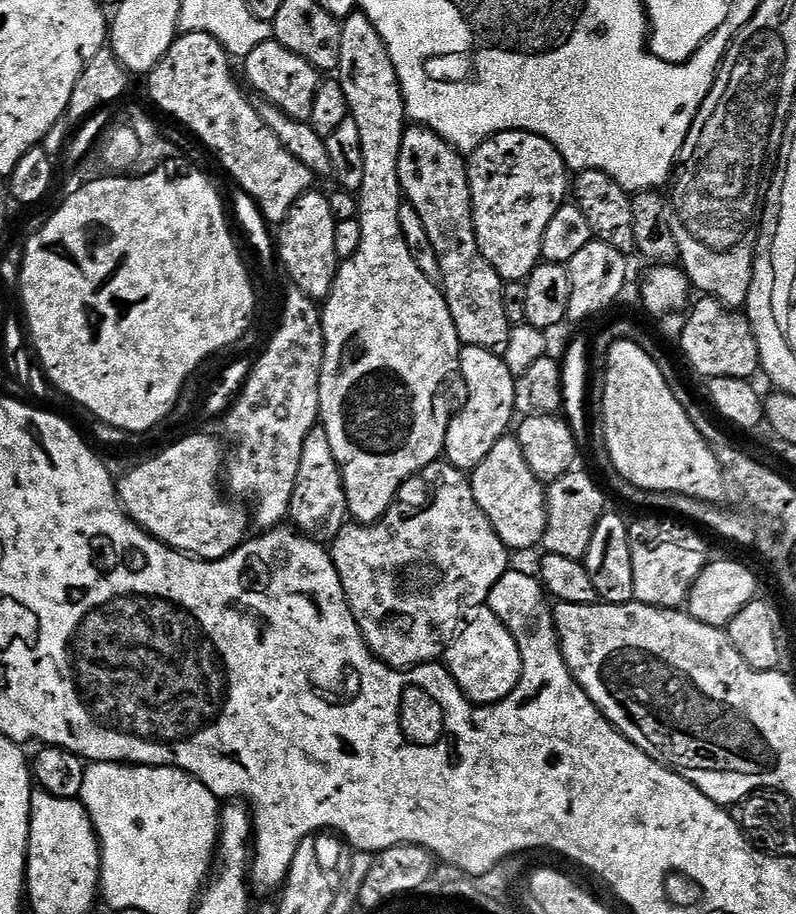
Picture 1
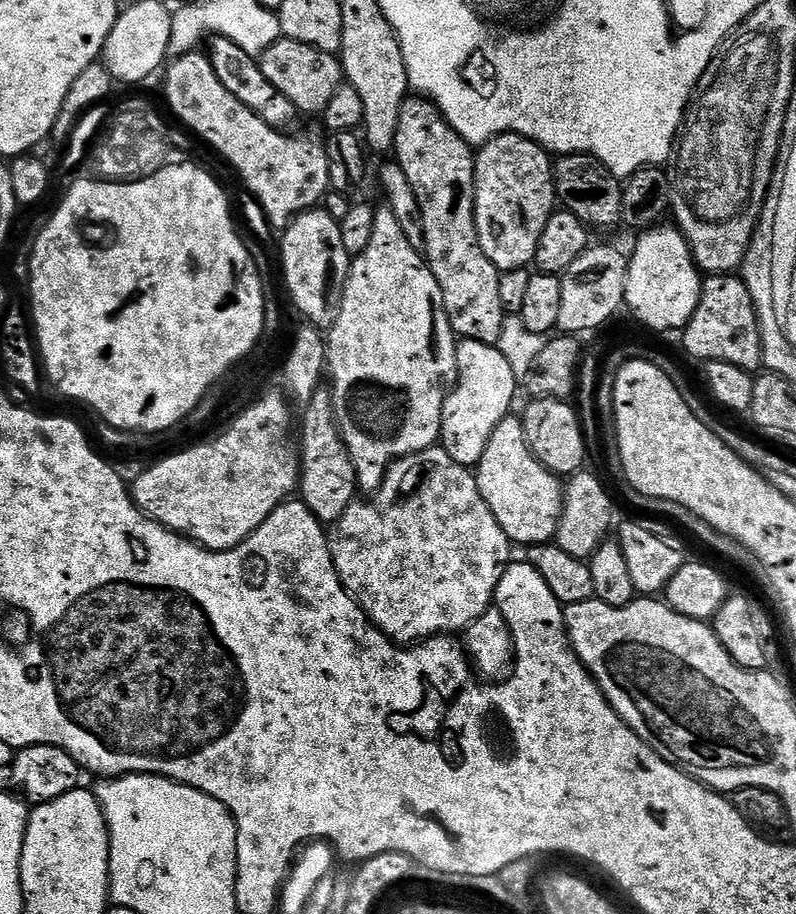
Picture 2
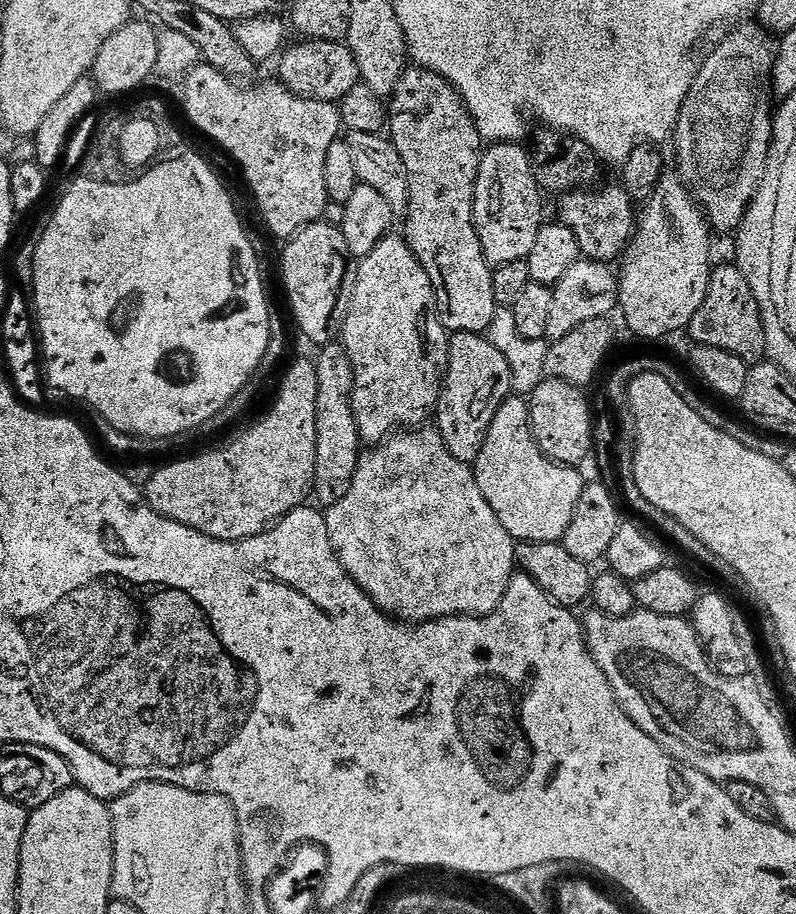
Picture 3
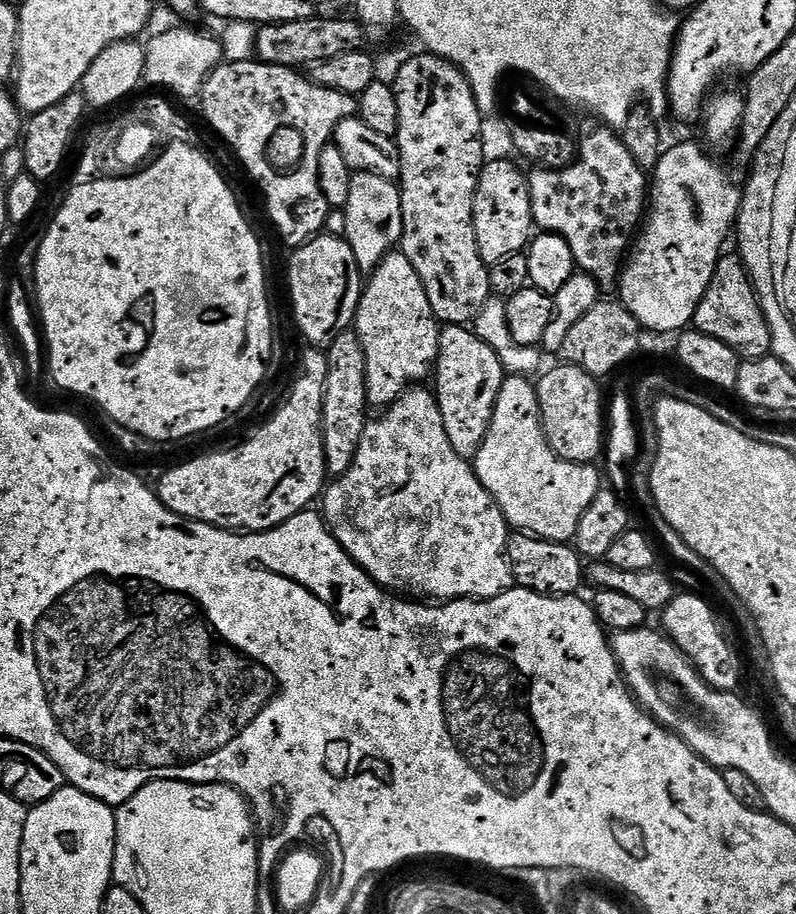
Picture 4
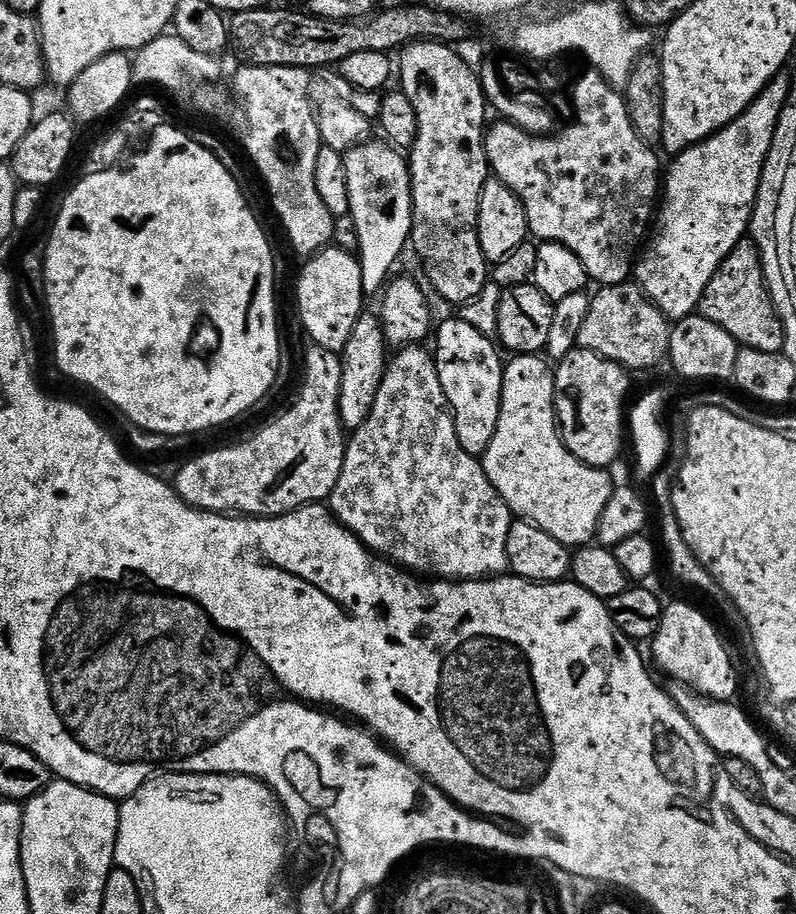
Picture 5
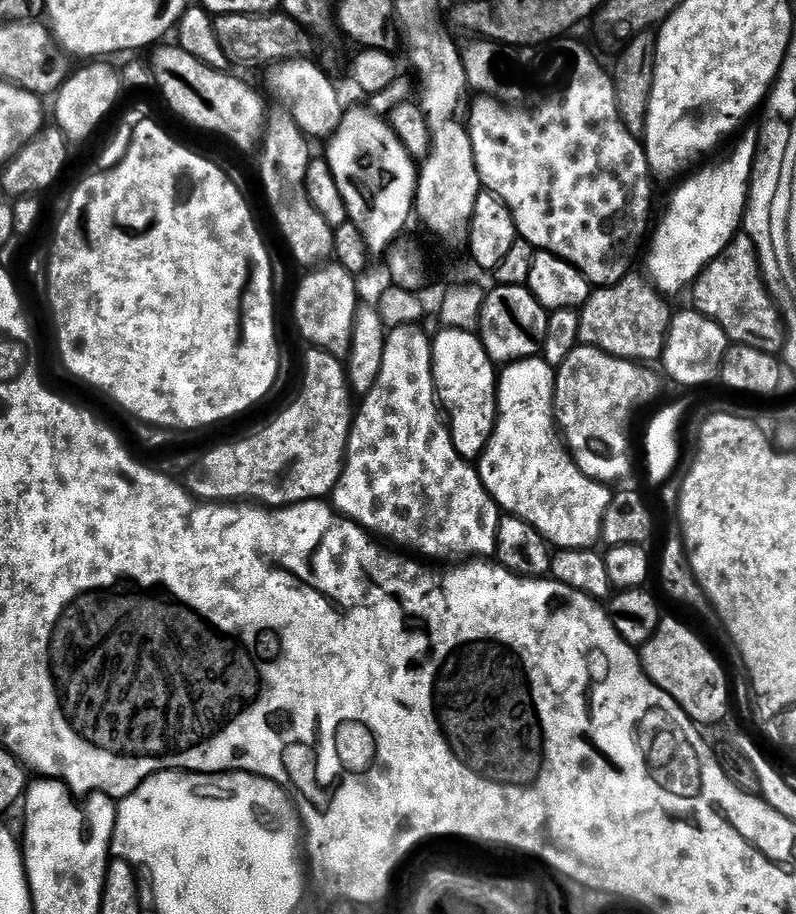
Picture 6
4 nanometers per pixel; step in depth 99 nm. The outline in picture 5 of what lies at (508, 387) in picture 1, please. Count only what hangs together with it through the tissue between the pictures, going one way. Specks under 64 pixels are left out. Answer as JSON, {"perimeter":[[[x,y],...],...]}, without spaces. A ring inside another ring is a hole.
{"perimeter":[[[453,318],[439,328],[440,325],[434,332],[434,359],[438,378],[442,382],[444,403],[450,409],[452,426],[456,429],[462,450],[480,458],[490,446],[494,430],[498,426],[505,361],[500,360],[496,353],[497,345],[489,337],[462,319]]]}

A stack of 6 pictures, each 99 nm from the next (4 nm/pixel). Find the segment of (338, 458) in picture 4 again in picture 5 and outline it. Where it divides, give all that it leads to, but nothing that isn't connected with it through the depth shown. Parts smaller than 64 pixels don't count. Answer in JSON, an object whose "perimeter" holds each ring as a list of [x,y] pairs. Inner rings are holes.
{"perimeter":[[[362,314],[358,318],[358,322],[350,334],[350,340],[346,342],[344,351],[340,356],[340,393],[338,394],[337,412],[340,415],[341,425],[348,430],[360,428],[362,422],[366,422],[366,418],[374,406],[374,398],[378,394],[378,386],[382,382],[386,367],[386,355],[384,356],[384,348],[386,349],[384,329],[375,315],[368,315],[369,314]]]}

